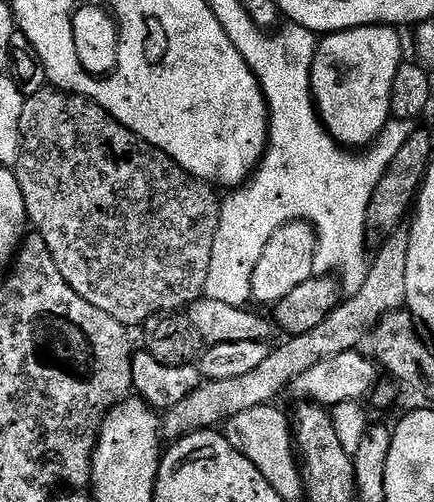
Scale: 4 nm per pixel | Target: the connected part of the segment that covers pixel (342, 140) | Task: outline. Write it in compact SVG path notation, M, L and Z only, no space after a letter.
M362 25L356 29L326 34L319 41L319 49L315 52L311 68L311 96L315 98L320 121L340 145L366 147L374 142L388 121L392 120L393 79L397 79L399 66L405 61L399 33L398 28L389 25Z

